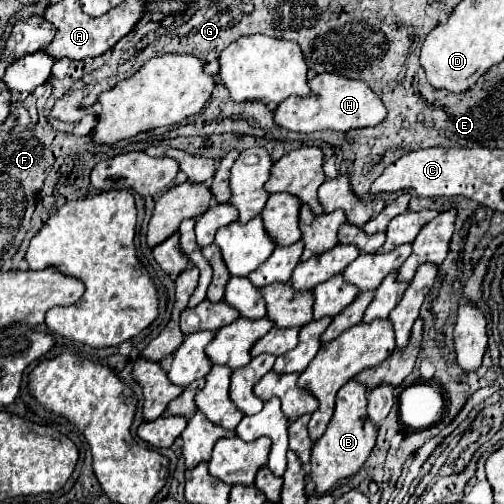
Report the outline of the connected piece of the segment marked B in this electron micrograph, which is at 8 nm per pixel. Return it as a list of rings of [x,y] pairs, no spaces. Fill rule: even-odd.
[[[348,381],[336,395],[336,409],[326,433],[312,447],[312,473],[310,479],[316,485],[316,493],[328,493],[340,479],[352,477],[368,459],[374,443],[376,443],[376,427],[366,419],[366,387],[360,383]]]

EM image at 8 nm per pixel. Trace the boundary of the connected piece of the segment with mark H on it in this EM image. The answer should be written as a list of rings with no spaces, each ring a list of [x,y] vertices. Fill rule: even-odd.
[[[320,73],[308,79],[310,95],[308,97],[288,97],[274,111],[274,123],[282,129],[296,133],[314,133],[314,131],[350,131],[360,127],[374,127],[384,121],[386,109],[380,97],[364,83],[346,79],[336,73]]]

